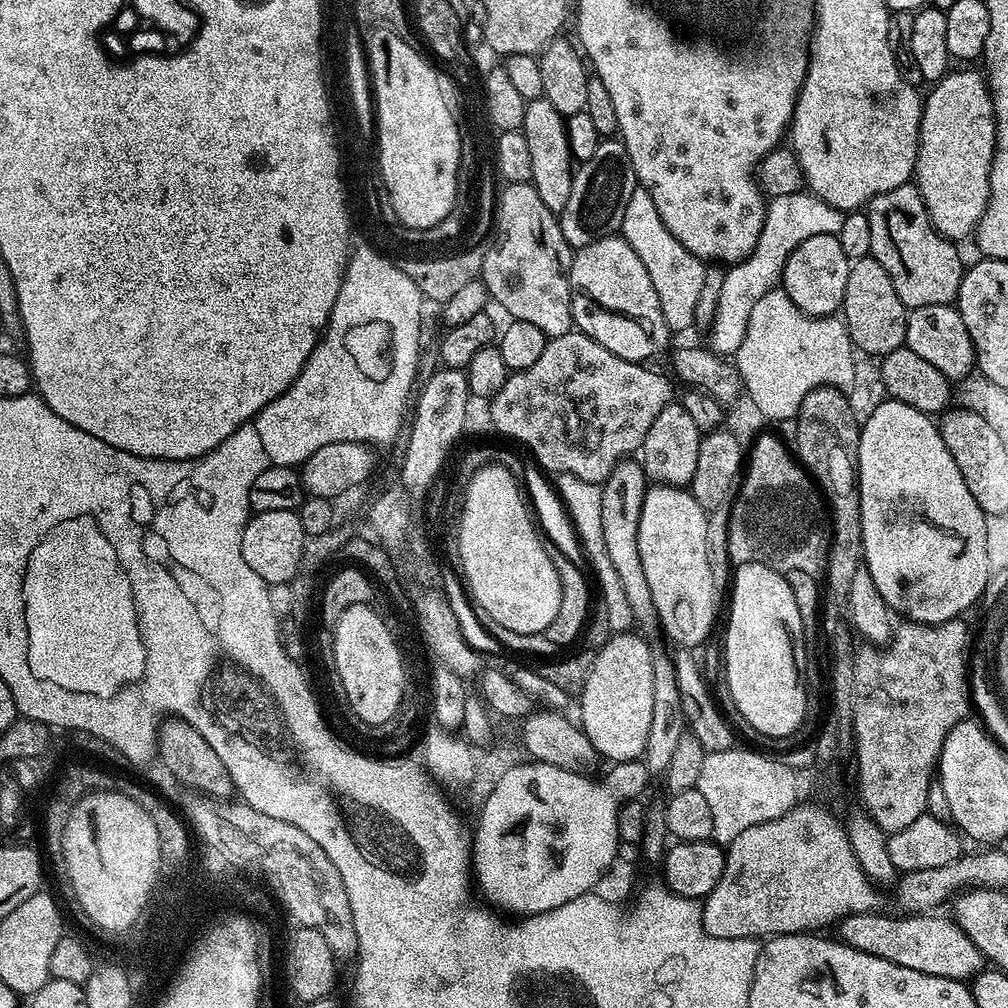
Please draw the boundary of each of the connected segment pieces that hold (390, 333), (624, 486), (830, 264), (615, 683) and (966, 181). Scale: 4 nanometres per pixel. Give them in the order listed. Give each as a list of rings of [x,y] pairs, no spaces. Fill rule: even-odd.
[[[360,248],[349,255],[344,281],[324,335],[294,383],[255,418],[262,447],[273,465],[299,466],[314,450],[322,450],[322,446],[330,446],[330,442],[358,442],[365,446],[395,442],[400,427],[402,432],[406,424],[406,413],[414,396],[412,383],[420,364],[420,304],[418,286],[414,286],[409,276],[394,266],[383,251]]]
[[[625,458],[616,464],[601,490],[605,552],[610,556],[611,565],[614,566],[622,589],[626,592],[626,599],[630,602],[630,609],[640,624],[653,623],[656,620],[654,598],[650,598],[650,585],[646,582],[646,573],[642,570],[642,558],[638,558],[638,518],[645,491],[644,469],[640,467],[640,461],[636,458]]]
[[[817,234],[802,242],[785,264],[782,287],[785,294],[808,316],[830,316],[841,311],[846,294],[850,261],[842,254],[839,235]]]
[[[627,631],[619,634],[613,634],[609,640],[596,652],[596,661],[590,670],[590,674],[584,683],[583,692],[579,693],[580,700],[580,718],[579,723],[582,725],[583,732],[588,736],[605,761],[624,760],[623,762],[636,762],[643,757],[644,747],[646,746],[646,734],[650,734],[650,717],[654,714],[654,670],[652,669],[653,649],[648,649],[648,644],[640,636],[635,636],[635,631]]]
[[[964,66],[961,72],[956,70],[949,71],[947,76],[943,76],[941,80],[935,81],[931,85],[932,93],[925,95],[922,100],[922,111],[920,113],[920,145],[918,146],[918,154],[916,155],[916,170],[914,173],[914,183],[922,194],[924,205],[927,208],[928,217],[931,218],[933,226],[940,235],[947,237],[954,242],[960,242],[960,239],[968,237],[975,231],[976,224],[980,220],[989,200],[989,182],[990,166],[994,158],[994,150],[996,149],[996,119],[994,118],[994,106],[992,105],[992,91],[988,89],[988,82],[983,71],[977,70],[975,67]]]

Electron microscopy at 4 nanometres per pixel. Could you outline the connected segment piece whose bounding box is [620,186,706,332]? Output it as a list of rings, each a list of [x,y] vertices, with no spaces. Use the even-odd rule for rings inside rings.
[[[637,187],[626,204],[623,220],[620,223],[620,234],[638,254],[642,264],[649,271],[650,280],[657,291],[659,305],[662,306],[663,317],[671,331],[688,329],[698,308],[701,294],[704,294],[706,266],[696,255],[688,250],[668,230],[658,217],[658,210],[654,207],[644,188]]]

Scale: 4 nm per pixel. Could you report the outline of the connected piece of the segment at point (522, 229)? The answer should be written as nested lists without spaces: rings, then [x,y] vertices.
[[[505,183],[495,197],[494,232],[496,241],[487,245],[484,254],[484,270],[482,279],[489,297],[497,300],[512,320],[530,322],[538,326],[544,335],[551,338],[573,331],[572,323],[572,291],[568,281],[568,271],[572,265],[574,249],[566,242],[560,229],[557,213],[548,209],[538,198],[538,190],[534,190],[532,183]]]

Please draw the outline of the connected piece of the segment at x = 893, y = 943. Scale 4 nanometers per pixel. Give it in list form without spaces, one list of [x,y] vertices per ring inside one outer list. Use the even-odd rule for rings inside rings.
[[[879,911],[850,914],[839,921],[839,939],[854,950],[886,958],[898,966],[918,970],[947,980],[971,981],[977,972],[985,967],[984,956],[970,942],[970,938],[956,925],[955,919],[940,914],[899,914],[900,916],[879,916]]]

